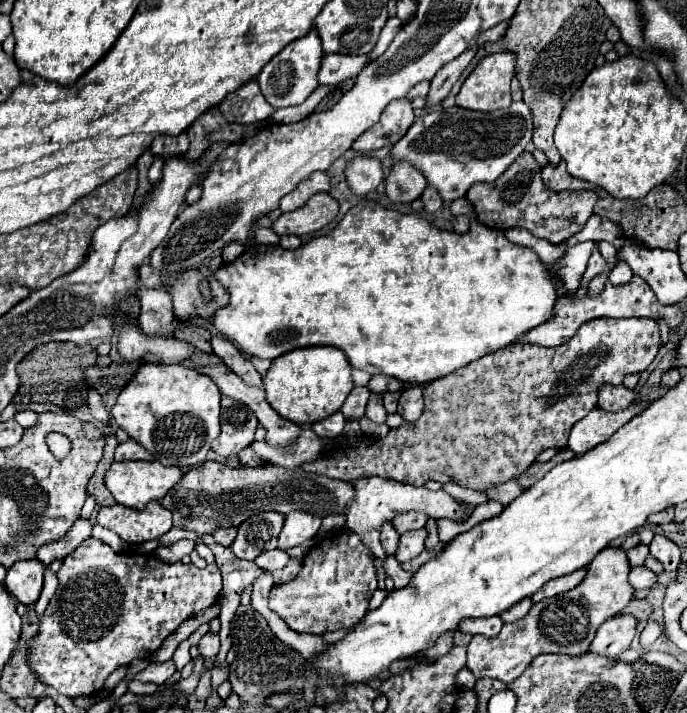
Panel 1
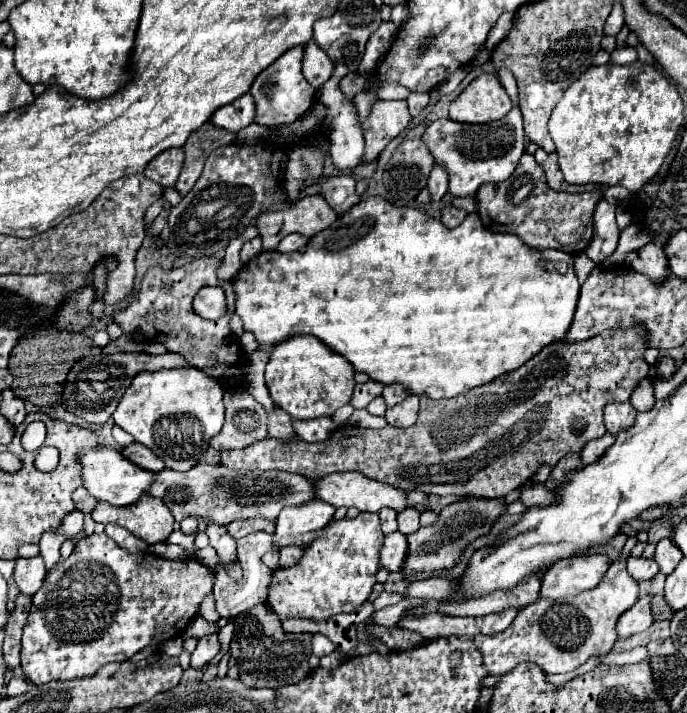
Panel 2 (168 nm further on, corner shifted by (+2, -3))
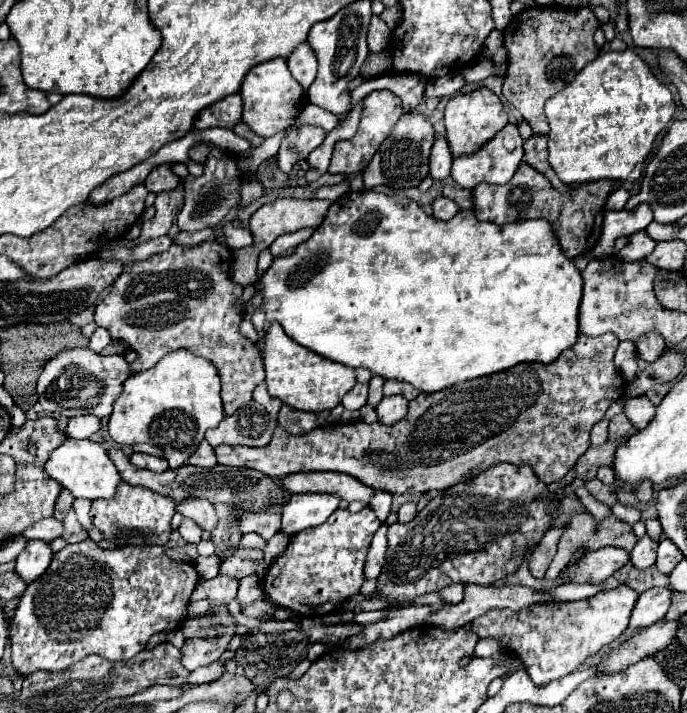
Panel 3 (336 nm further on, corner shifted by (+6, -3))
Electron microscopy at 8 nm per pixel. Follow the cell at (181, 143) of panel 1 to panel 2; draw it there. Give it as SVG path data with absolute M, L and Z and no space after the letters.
M168 149L160 153L154 161L148 163L144 175L162 187L174 187L180 171L184 165L184 151L182 149Z

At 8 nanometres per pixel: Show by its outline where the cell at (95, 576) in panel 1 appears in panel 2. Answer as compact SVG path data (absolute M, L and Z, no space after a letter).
M106 533L80 539L68 559L60 559L46 575L44 585L32 597L32 607L22 635L20 665L34 685L54 679L90 677L106 663L120 663L136 655L146 645L160 645L166 639L182 635L188 623L198 615L204 597L212 593L214 571L198 559L170 561L150 551L128 553Z

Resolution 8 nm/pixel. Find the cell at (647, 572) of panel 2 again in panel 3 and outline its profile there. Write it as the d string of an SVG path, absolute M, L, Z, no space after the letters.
M642 537L638 539L636 547L632 549L630 553L630 561L636 569L648 569L656 563L656 547L658 547L658 541L652 541L650 537Z

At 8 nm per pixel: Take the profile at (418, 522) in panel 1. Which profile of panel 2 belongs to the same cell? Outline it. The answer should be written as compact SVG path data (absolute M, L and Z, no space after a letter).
M408 507L408 509L400 511L398 513L398 531L404 533L404 535L410 535L410 533L418 531L418 527L420 527L418 519L420 519L420 513L414 507Z

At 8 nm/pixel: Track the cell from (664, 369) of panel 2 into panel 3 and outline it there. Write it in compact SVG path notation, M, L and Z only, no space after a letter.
M648 333L648 335L642 335L636 341L636 349L638 349L638 355L646 363L654 363L662 355L662 351L666 349L666 345L664 345L664 339L658 333Z

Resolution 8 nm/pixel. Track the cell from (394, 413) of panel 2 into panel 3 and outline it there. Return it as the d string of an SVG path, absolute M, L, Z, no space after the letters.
M394 395L394 397L384 397L380 401L380 405L376 407L378 413L378 421L384 425L394 425L398 423L402 417L406 417L408 411L408 401L402 395Z

